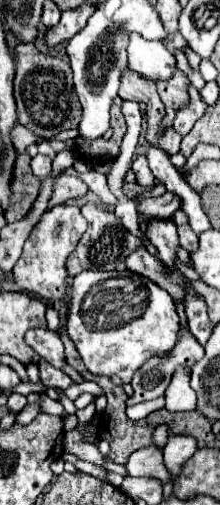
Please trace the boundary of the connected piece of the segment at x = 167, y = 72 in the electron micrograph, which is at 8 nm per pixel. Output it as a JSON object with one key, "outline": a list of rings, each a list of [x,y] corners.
{"outline":[[[134,33],[128,45],[128,63],[146,81],[168,81],[176,71],[176,57],[162,41],[146,41]]]}

